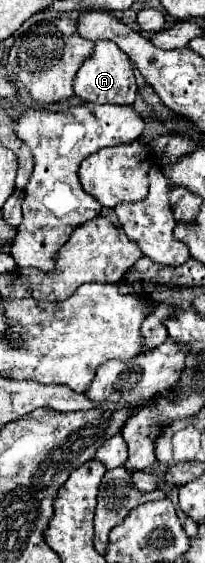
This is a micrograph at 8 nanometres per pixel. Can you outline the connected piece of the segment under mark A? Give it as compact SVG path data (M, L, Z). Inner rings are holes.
M96 40L92 56L84 60L84 64L80 66L80 70L74 78L74 92L86 102L132 104L138 88L136 88L134 72L132 72L130 58L126 56L126 52L122 52L118 48L118 44L114 44L112 40Z

